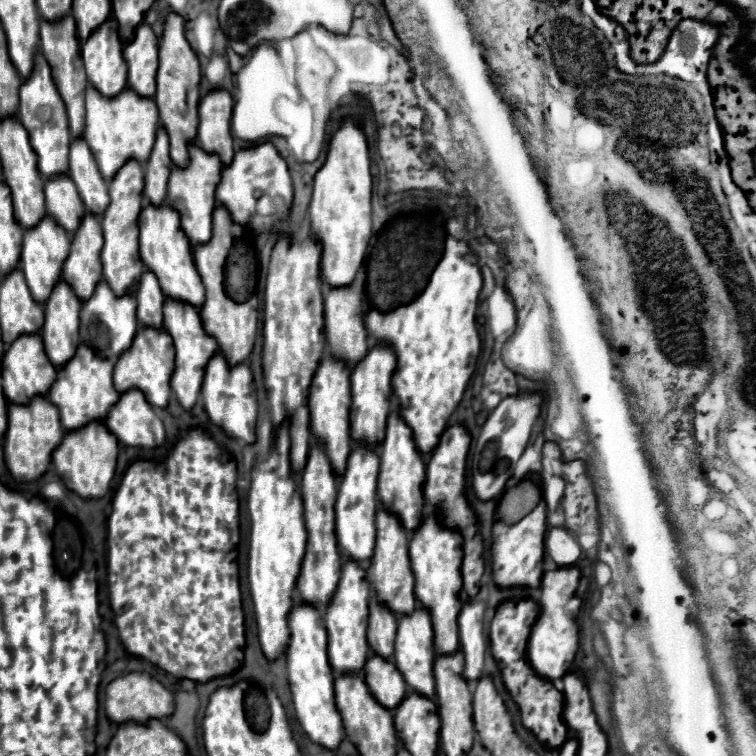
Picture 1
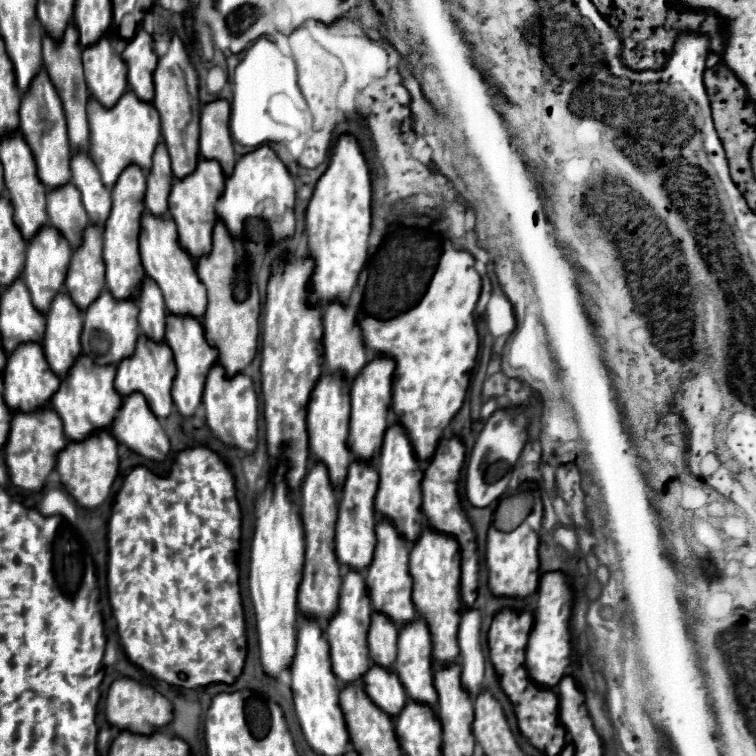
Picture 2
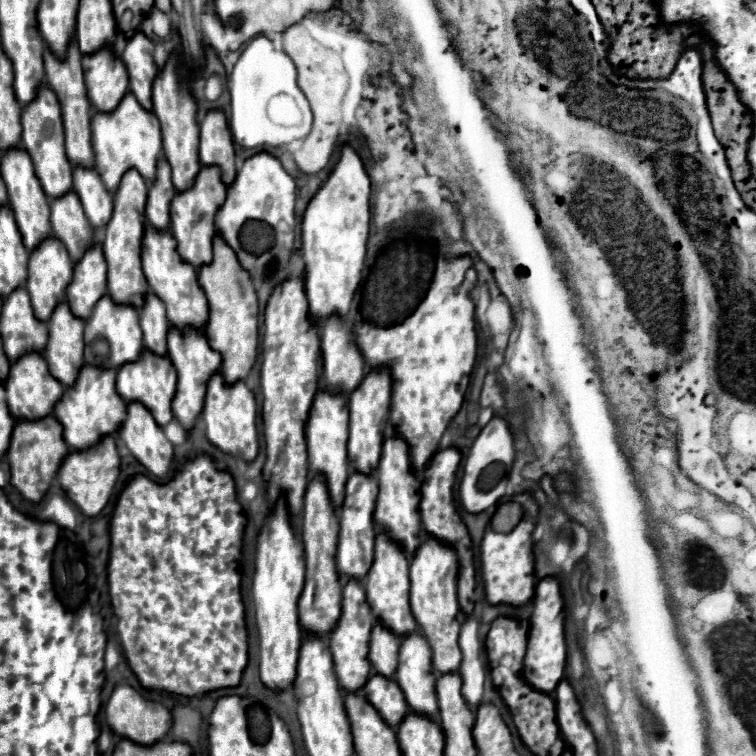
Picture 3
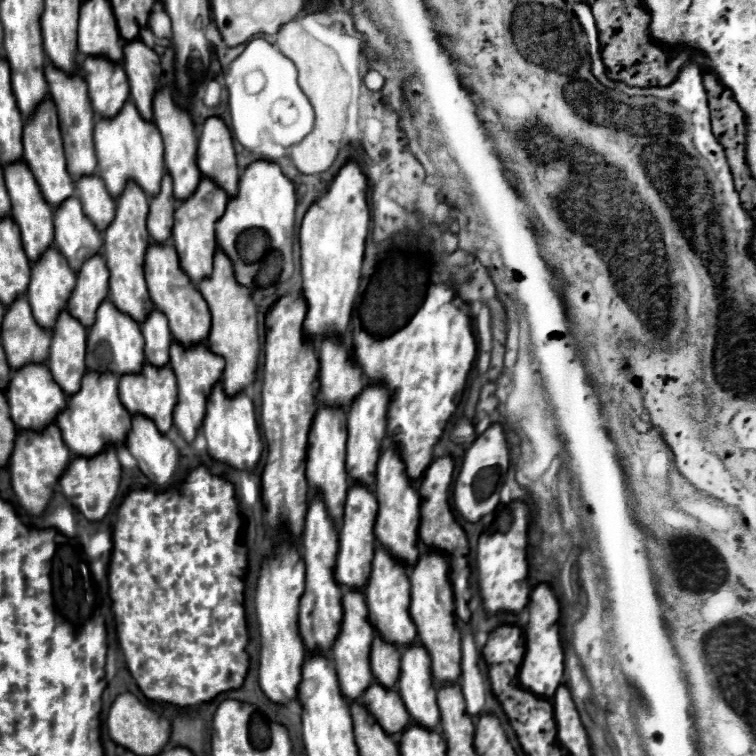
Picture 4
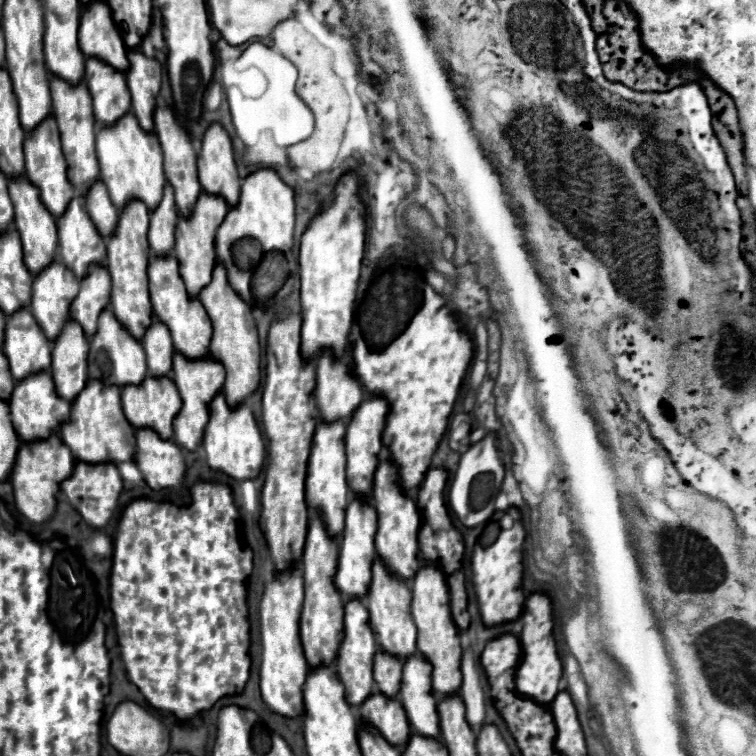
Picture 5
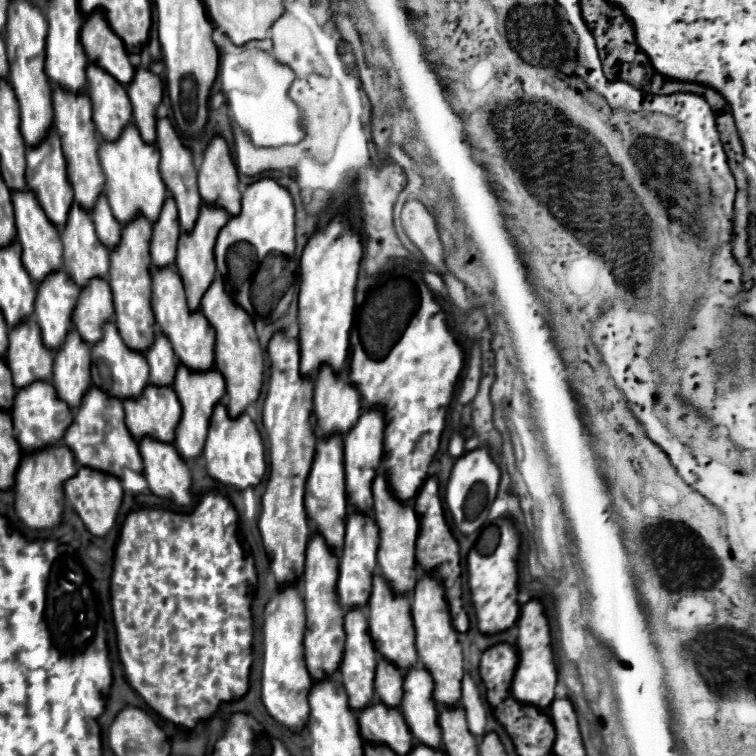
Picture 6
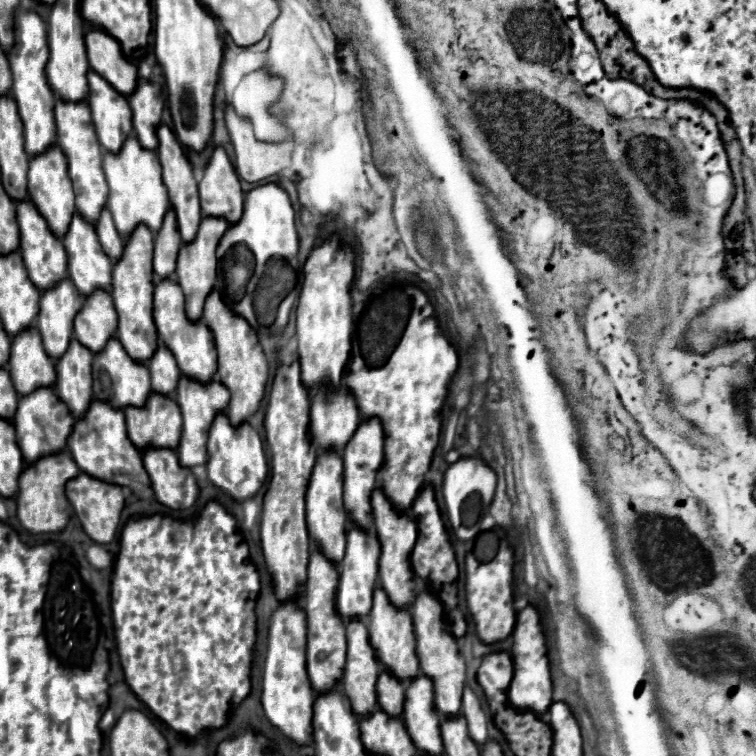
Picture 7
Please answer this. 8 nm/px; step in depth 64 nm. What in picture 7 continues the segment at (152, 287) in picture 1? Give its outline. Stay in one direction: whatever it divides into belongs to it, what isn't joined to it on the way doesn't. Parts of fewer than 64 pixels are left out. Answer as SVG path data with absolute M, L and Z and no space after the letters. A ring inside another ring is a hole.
M160 344L156 356L148 360L148 370L150 370L150 384L154 392L172 394L176 390L180 368L176 368L176 360L172 360L172 352L168 352L164 344Z

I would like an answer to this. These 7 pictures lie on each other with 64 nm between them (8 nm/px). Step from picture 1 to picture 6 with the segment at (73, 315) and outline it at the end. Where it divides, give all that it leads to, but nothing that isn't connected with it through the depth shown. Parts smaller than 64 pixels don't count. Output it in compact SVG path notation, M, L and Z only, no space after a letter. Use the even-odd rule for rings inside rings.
M72 328L66 334L66 340L62 344L62 348L56 350L54 354L54 368L52 368L52 384L56 388L56 394L60 400L68 402L70 408L78 408L82 396L86 394L86 390L90 388L92 380L90 380L90 346L88 342L84 342L80 338L80 334L76 332L76 328Z

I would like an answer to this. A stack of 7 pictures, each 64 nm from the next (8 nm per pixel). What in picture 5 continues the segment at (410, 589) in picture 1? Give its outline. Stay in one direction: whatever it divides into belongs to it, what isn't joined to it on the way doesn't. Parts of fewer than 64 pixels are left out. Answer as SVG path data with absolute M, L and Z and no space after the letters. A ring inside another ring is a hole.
M376 558L372 564L372 584L364 600L370 614L370 628L374 632L376 642L388 654L394 654L402 660L410 654L416 654L416 624L410 614L410 600L412 600L412 594L408 590L408 584L400 584L400 580L396 580L396 576L392 576L384 568L384 562Z

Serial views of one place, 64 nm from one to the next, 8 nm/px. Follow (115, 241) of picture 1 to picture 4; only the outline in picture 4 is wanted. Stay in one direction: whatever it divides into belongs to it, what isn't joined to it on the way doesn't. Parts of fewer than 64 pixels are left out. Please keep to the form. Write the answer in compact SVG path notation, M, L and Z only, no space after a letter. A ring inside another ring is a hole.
M128 180L124 192L116 198L114 220L104 232L104 260L110 270L110 286L108 286L110 302L118 310L130 314L140 324L144 322L144 318L152 308L152 300L148 296L144 278L144 254L150 240L146 230L146 218L148 218L148 196L134 180Z

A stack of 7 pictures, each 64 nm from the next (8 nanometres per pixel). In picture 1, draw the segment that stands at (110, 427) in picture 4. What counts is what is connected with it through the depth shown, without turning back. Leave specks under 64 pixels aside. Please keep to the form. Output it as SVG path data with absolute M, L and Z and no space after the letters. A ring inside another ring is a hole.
M84 344L76 348L76 354L72 356L72 360L68 360L64 366L58 368L56 380L48 390L46 398L58 408L64 430L76 430L86 426L90 420L106 418L108 408L116 404L120 396L112 384L112 372L114 372L114 362L96 356L92 348Z

